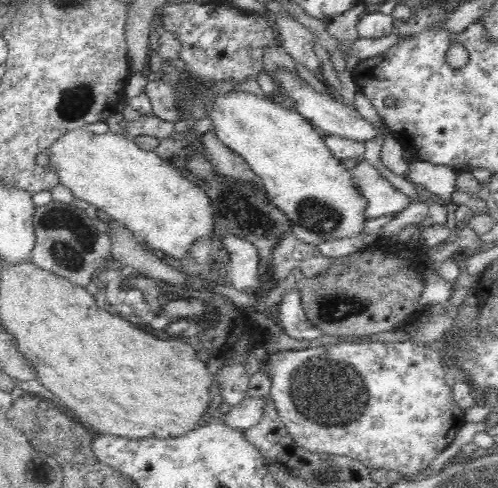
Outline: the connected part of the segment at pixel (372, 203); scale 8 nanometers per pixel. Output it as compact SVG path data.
M365 160L359 161L352 171L361 193L369 199L367 214L370 219L387 214L399 215L401 210L411 204L411 197L393 187L389 180L381 176L377 168L370 166Z

